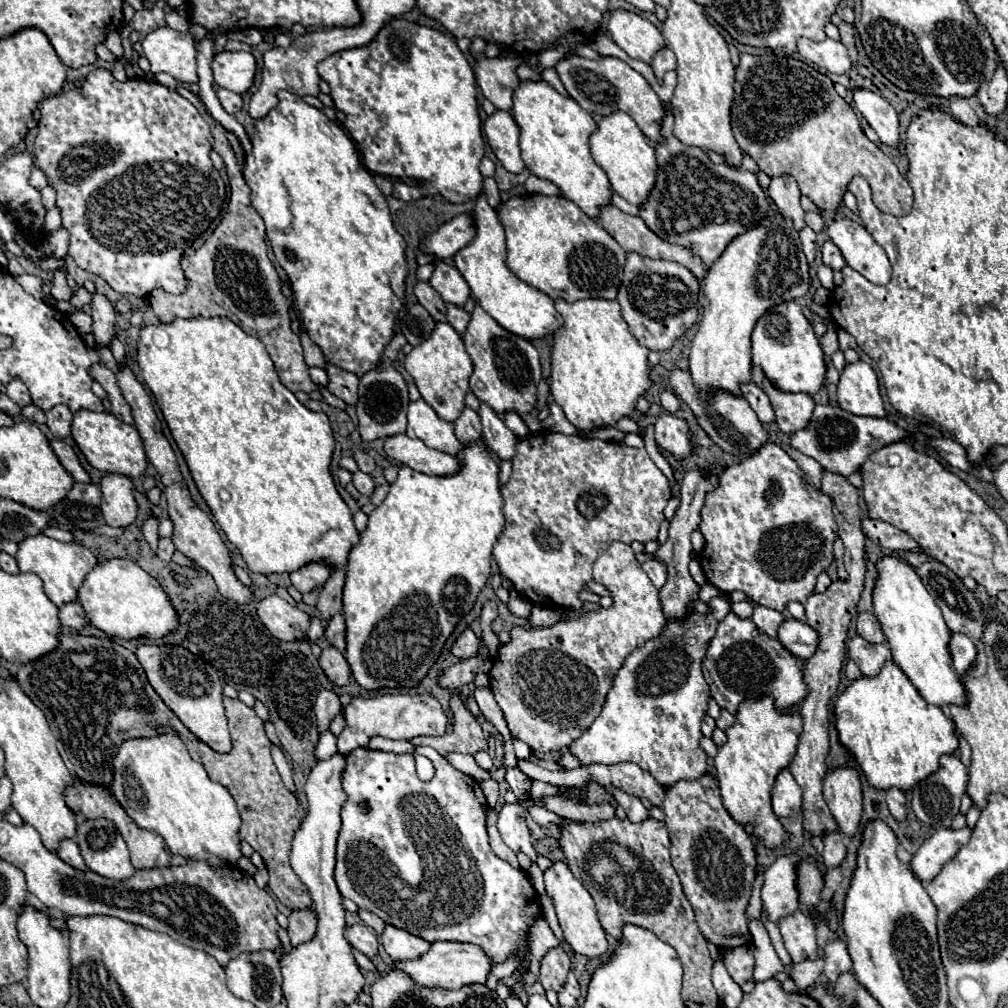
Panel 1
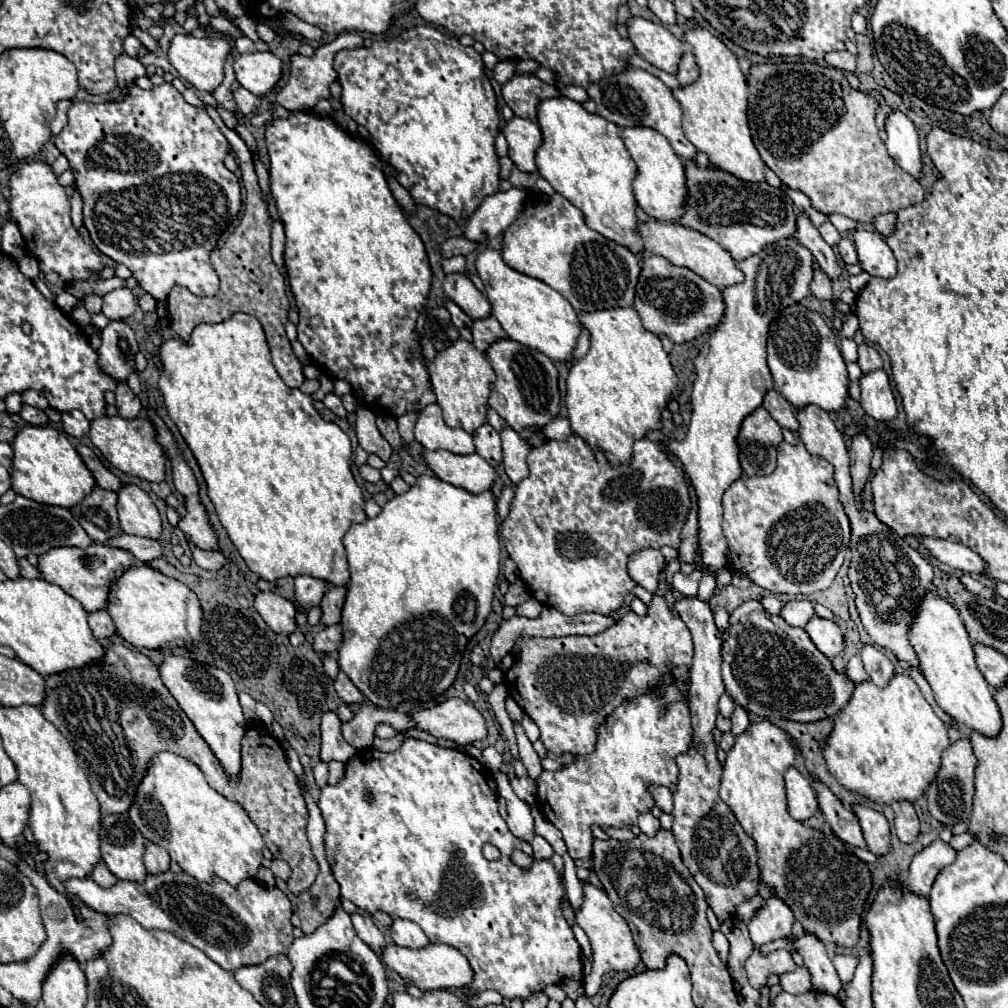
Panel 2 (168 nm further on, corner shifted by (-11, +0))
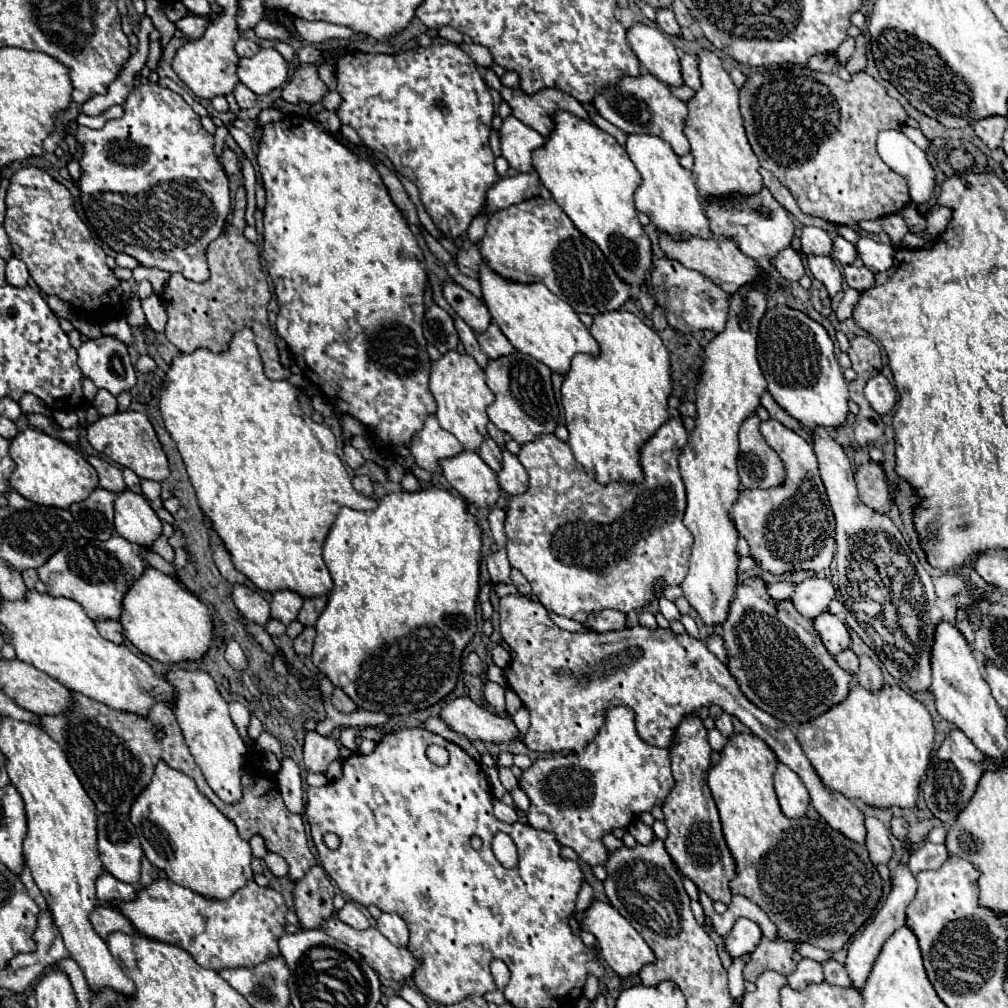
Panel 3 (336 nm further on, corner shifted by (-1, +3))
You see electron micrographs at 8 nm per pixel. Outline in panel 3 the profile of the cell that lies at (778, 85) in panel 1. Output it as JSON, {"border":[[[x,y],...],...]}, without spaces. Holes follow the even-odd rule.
{"border":[[[791,66],[791,68],[769,68],[765,72],[755,72],[753,76],[749,76],[749,80],[745,82],[745,86],[739,90],[739,96],[741,96],[741,114],[743,114],[743,122],[745,122],[745,130],[747,130],[747,138],[749,138],[749,144],[755,152],[755,156],[759,158],[761,166],[765,170],[769,170],[791,194],[793,198],[797,200],[799,208],[803,214],[809,214],[809,216],[819,216],[819,218],[825,218],[827,222],[833,222],[833,224],[857,224],[861,220],[877,220],[881,216],[889,216],[889,214],[895,214],[899,212],[907,202],[909,202],[909,188],[907,188],[907,182],[897,174],[893,172],[883,160],[881,156],[877,154],[877,148],[875,148],[875,140],[877,140],[877,134],[881,130],[901,130],[901,126],[905,124],[907,120],[907,112],[905,108],[899,104],[899,100],[891,98],[887,94],[887,90],[875,82],[869,74],[865,72],[859,72],[851,78],[851,82],[845,82],[841,80],[835,72],[831,74],[823,74],[823,72],[815,72],[815,70],[809,70],[807,66]]]}

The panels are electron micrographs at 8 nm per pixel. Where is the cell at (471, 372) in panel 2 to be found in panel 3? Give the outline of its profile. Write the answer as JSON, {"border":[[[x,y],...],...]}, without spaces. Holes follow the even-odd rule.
{"border":[[[447,352],[441,360],[433,362],[431,366],[431,378],[429,388],[437,400],[437,420],[439,424],[457,436],[457,440],[465,446],[469,452],[477,452],[481,442],[487,438],[487,408],[493,404],[495,396],[485,384],[485,372],[477,366],[469,354],[459,352]]]}

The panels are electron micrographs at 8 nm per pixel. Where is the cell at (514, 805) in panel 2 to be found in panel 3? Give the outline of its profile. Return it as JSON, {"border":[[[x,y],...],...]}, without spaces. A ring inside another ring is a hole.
{"border":[[[493,798],[493,814],[501,820],[501,822],[507,822],[507,824],[513,824],[517,822],[517,814],[513,808],[509,808],[507,804],[503,804],[501,800]]]}

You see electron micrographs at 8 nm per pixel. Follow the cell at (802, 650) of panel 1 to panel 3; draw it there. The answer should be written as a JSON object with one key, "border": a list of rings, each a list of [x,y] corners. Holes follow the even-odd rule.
{"border":[[[821,614],[813,620],[817,632],[821,634],[821,640],[825,642],[825,648],[835,656],[843,650],[849,648],[851,644],[851,636],[849,636],[849,630],[845,626],[845,622],[841,618],[837,618],[835,614]]]}

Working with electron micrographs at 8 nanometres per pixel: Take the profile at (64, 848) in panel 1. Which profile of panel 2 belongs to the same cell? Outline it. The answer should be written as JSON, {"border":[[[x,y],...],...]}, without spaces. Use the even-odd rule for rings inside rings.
{"border":[[[99,861],[99,863],[93,867],[93,871],[91,871],[91,879],[93,879],[95,883],[99,883],[101,887],[111,887],[111,885],[117,881],[117,877],[105,867],[103,861]]]}

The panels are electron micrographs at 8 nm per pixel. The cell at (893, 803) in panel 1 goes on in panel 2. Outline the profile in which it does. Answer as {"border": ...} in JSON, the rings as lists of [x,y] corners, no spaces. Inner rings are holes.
{"border":[[[899,801],[899,813],[895,815],[895,833],[903,843],[913,843],[919,835],[919,819],[911,801]]]}

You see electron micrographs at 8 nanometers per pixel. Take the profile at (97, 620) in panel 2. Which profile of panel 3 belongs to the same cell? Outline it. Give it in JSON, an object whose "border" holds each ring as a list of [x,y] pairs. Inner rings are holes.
{"border":[[[101,620],[101,622],[95,622],[95,624],[97,624],[99,634],[101,634],[105,640],[111,640],[111,642],[115,642],[115,644],[123,644],[123,642],[125,642],[121,622],[117,622],[117,620]]]}

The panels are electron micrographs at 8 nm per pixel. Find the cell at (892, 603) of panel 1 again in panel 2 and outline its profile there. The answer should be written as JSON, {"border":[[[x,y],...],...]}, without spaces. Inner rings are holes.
{"border":[[[927,591],[919,601],[919,607],[915,609],[915,615],[907,629],[907,637],[913,651],[917,653],[923,677],[933,689],[937,705],[957,723],[963,723],[983,735],[993,737],[995,733],[999,733],[999,707],[995,705],[991,689],[975,665],[973,643],[969,641],[965,625],[955,607],[939,595]]]}

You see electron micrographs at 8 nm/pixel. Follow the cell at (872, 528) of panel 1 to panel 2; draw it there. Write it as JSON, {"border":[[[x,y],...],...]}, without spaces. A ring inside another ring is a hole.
{"border":[[[919,537],[919,543],[941,563],[959,569],[963,573],[981,573],[985,569],[985,561],[973,553],[969,547],[945,539],[935,539],[935,537]]]}

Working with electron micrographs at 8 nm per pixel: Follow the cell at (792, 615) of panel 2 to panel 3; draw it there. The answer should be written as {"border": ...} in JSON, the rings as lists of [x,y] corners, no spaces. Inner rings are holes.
{"border":[[[811,576],[795,588],[795,594],[789,600],[805,618],[817,618],[819,614],[829,610],[829,602],[833,598],[835,598],[833,582],[829,578]]]}

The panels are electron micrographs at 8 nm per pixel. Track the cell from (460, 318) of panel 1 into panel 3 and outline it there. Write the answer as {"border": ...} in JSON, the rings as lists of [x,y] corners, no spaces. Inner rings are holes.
{"border":[[[491,324],[487,328],[487,332],[479,334],[477,340],[481,342],[481,348],[485,350],[485,354],[489,354],[489,358],[501,358],[501,356],[509,356],[515,352],[513,344],[505,338],[505,334],[501,332],[501,328],[497,324]]]}

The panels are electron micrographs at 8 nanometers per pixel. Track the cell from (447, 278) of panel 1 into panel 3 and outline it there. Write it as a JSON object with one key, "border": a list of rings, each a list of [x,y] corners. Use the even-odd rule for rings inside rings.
{"border":[[[447,282],[447,284],[443,284],[443,294],[445,294],[445,300],[453,306],[453,310],[469,326],[473,326],[475,334],[483,334],[489,328],[489,324],[491,324],[489,310],[485,308],[485,304],[479,298],[475,298],[463,286],[459,286],[455,282]]]}

